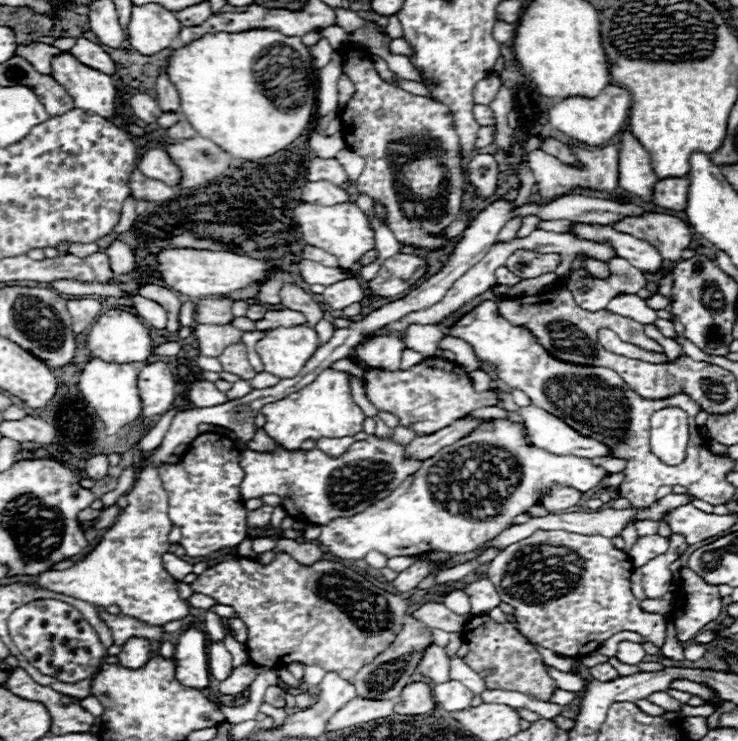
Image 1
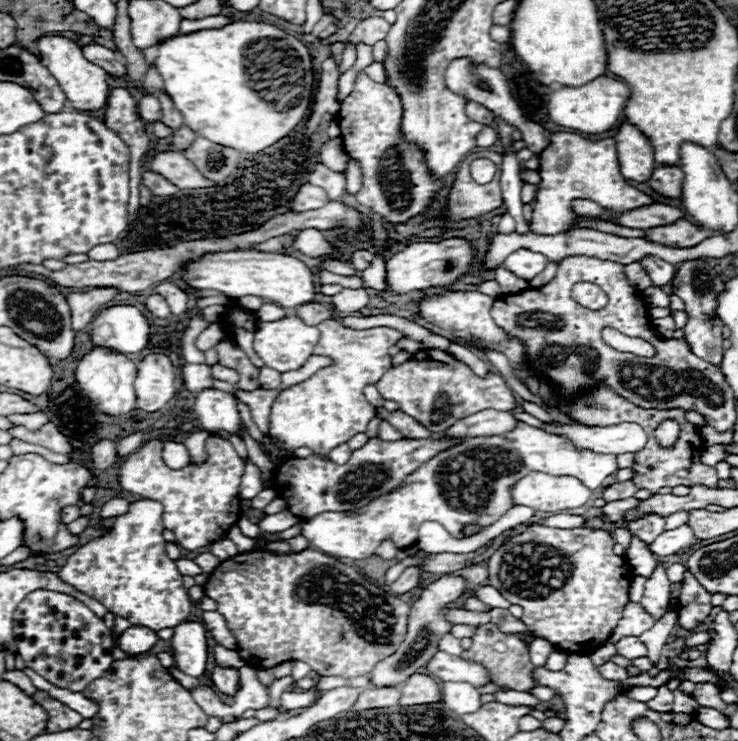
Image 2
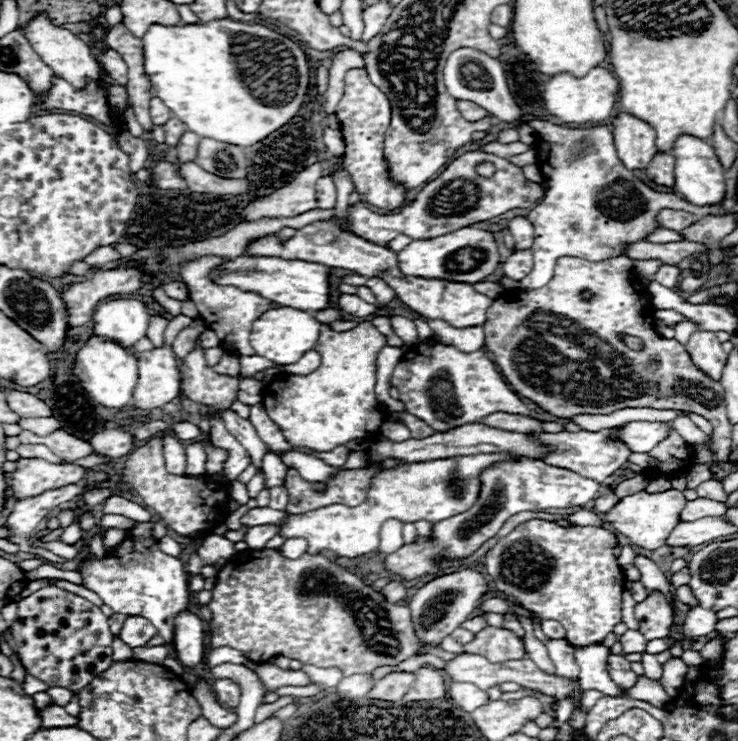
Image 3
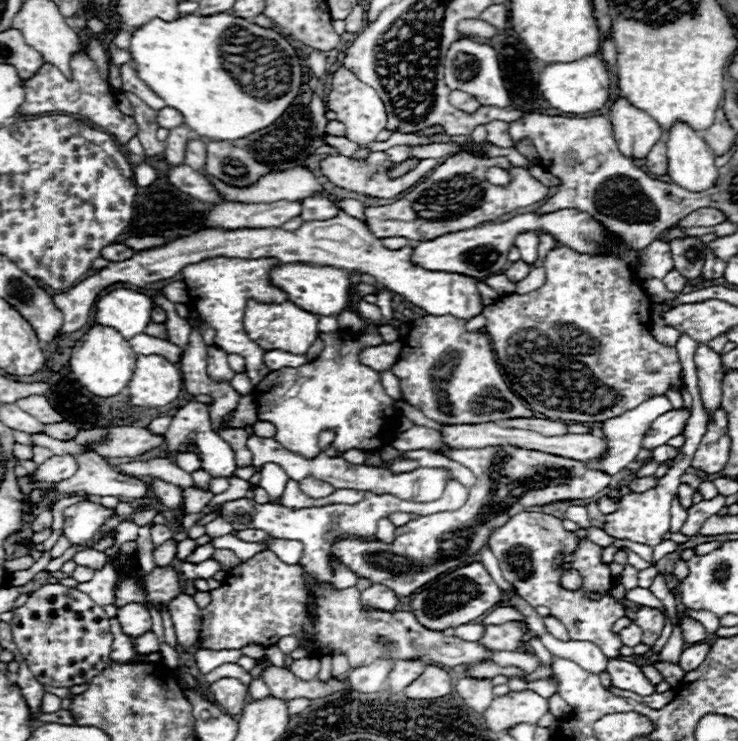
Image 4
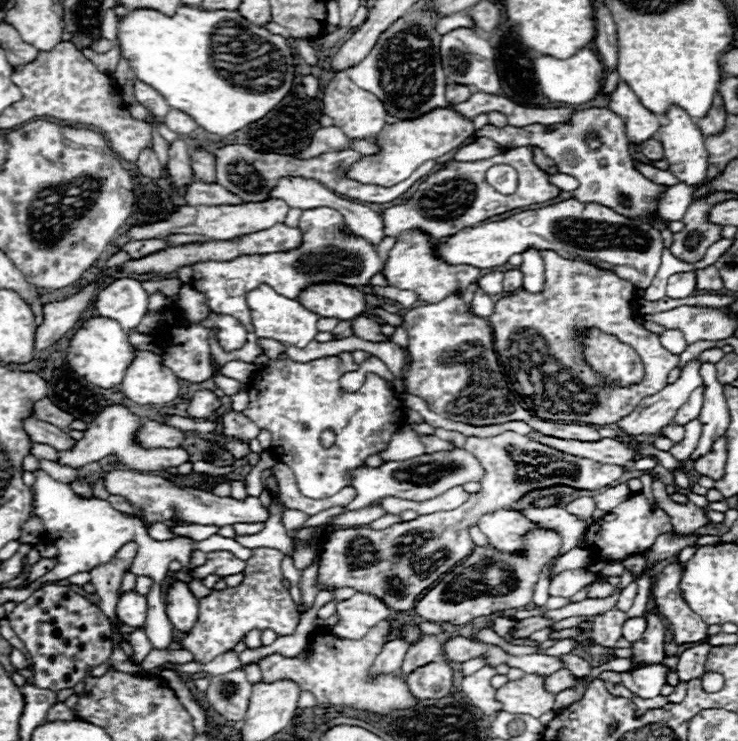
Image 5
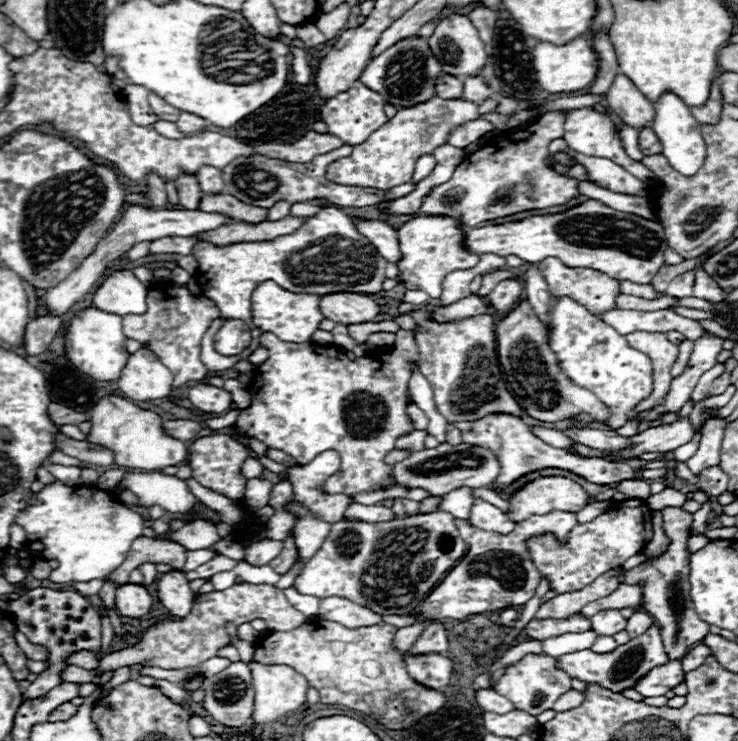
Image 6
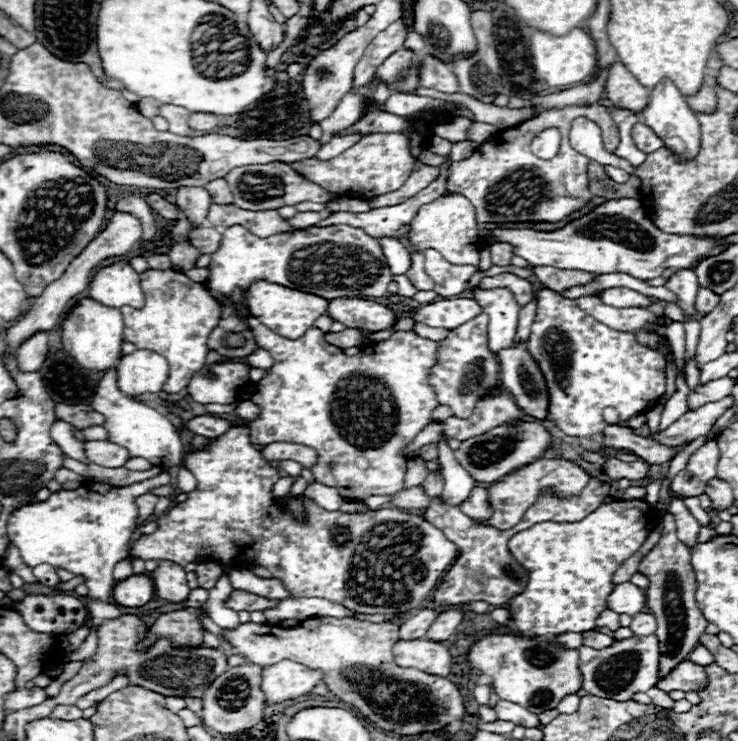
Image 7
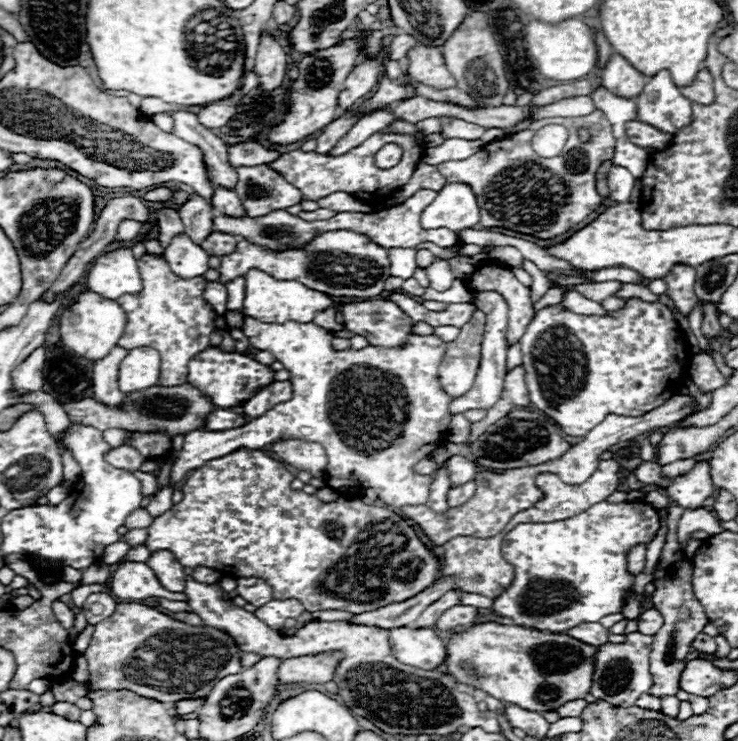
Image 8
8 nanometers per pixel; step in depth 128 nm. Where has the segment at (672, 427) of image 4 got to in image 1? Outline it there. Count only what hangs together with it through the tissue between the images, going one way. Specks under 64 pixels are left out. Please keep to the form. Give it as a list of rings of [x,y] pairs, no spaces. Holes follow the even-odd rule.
[[[497,389],[500,403],[499,406],[507,411],[513,411],[524,417],[524,422],[530,430],[530,436],[532,436],[532,442],[536,446],[542,446],[554,454],[574,454],[574,456],[580,456],[580,458],[600,458],[600,456],[610,456],[612,450],[610,446],[602,444],[600,440],[594,440],[594,438],[588,438],[588,436],[582,436],[578,434],[574,428],[570,428],[566,422],[562,422],[560,418],[548,414],[546,410],[538,408],[538,406],[528,406],[528,408],[518,407],[512,400],[511,395],[501,389]]]

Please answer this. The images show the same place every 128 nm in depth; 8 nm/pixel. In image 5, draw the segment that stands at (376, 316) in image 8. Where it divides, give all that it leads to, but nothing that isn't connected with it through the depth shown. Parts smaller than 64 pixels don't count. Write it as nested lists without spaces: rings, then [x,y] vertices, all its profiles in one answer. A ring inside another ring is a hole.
[[[310,286],[298,300],[322,318],[354,320],[366,312],[364,292],[350,290],[350,286]]]

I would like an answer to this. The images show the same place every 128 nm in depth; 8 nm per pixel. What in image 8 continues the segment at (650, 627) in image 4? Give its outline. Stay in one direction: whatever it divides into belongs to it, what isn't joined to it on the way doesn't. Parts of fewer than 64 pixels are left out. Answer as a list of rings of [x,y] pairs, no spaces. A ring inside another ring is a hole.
[[[632,632],[628,634],[626,642],[624,644],[604,644],[602,650],[598,650],[596,654],[596,666],[598,670],[594,670],[594,690],[590,692],[592,696],[596,696],[598,700],[604,700],[604,702],[610,702],[612,706],[622,706],[622,708],[630,708],[634,706],[634,702],[646,694],[652,686],[652,674],[650,674],[650,650],[652,650],[652,636],[646,636],[646,634],[638,634],[638,632]]]

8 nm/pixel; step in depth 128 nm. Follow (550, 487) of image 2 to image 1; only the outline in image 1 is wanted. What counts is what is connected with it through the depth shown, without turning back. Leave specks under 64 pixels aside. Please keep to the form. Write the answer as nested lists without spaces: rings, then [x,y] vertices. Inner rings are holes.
[[[554,486],[550,494],[540,498],[540,504],[550,512],[550,514],[560,514],[570,506],[576,506],[582,498],[582,492],[572,488],[572,486]]]

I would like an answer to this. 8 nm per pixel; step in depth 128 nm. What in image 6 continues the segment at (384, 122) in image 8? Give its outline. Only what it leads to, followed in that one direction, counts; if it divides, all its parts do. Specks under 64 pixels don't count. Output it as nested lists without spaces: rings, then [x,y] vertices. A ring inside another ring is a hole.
[[[344,144],[340,148],[334,148],[332,152],[326,152],[322,156],[314,156],[310,162],[286,162],[286,160],[276,160],[276,158],[262,158],[262,156],[248,156],[248,158],[236,158],[222,170],[222,178],[226,182],[226,194],[238,198],[244,204],[250,206],[260,206],[260,208],[272,208],[276,202],[286,200],[290,204],[294,202],[310,202],[310,200],[326,200],[334,206],[372,206],[380,204],[384,200],[384,190],[370,190],[370,188],[354,188],[354,186],[340,186],[340,184],[330,184],[326,180],[326,166],[334,162],[334,158],[342,158],[350,154],[352,146]]]

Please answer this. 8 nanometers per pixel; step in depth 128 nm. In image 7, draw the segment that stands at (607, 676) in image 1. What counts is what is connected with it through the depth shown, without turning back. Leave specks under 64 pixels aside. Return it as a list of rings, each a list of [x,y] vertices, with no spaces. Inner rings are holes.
[[[690,660],[682,662],[682,666],[678,666],[678,670],[674,670],[674,674],[668,674],[664,680],[660,680],[656,684],[656,688],[660,690],[682,690],[682,692],[698,692],[704,690],[708,686],[708,676],[704,666],[694,664]]]

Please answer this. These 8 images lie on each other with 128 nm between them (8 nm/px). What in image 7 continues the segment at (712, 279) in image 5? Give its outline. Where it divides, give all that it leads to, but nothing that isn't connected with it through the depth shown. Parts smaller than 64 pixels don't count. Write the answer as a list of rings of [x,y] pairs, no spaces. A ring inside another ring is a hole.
[[[698,288],[698,298],[696,298],[696,310],[700,314],[700,318],[704,318],[706,314],[710,314],[720,302],[718,294],[710,294],[710,290],[702,290]]]

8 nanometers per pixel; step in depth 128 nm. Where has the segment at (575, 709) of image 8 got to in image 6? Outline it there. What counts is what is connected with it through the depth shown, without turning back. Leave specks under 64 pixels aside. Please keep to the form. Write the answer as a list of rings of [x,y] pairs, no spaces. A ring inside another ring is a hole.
[[[570,689],[564,692],[556,702],[554,702],[553,710],[556,712],[563,712],[578,707],[580,702],[583,702],[584,694],[576,692],[575,689]]]

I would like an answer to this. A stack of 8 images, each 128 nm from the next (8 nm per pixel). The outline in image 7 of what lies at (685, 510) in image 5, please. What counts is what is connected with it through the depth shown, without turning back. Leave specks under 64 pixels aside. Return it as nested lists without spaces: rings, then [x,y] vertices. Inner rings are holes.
[[[666,514],[662,518],[662,538],[660,542],[642,558],[638,572],[650,580],[646,590],[646,606],[658,620],[658,642],[660,642],[660,668],[658,678],[664,678],[686,660],[686,656],[696,648],[700,636],[704,634],[708,620],[702,616],[700,608],[696,606],[694,592],[696,592],[696,578],[690,564],[690,548],[686,548],[676,538],[676,524],[674,516]]]

